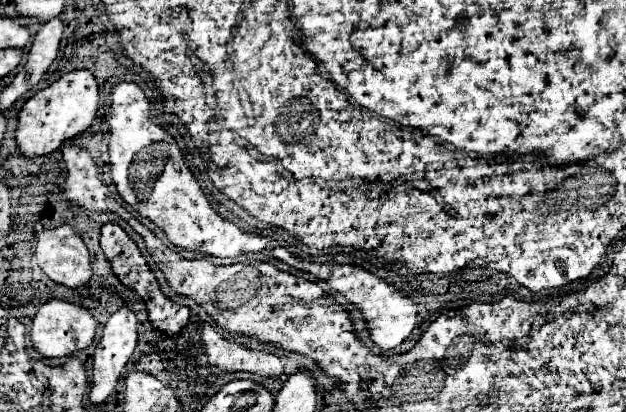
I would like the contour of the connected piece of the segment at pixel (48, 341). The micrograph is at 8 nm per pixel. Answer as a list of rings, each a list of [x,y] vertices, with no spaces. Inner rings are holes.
[[[51,299],[45,305],[39,307],[37,315],[33,317],[31,327],[31,345],[39,351],[45,359],[59,359],[59,357],[71,357],[75,351],[87,349],[95,339],[95,319],[89,309],[83,309],[79,305]]]

